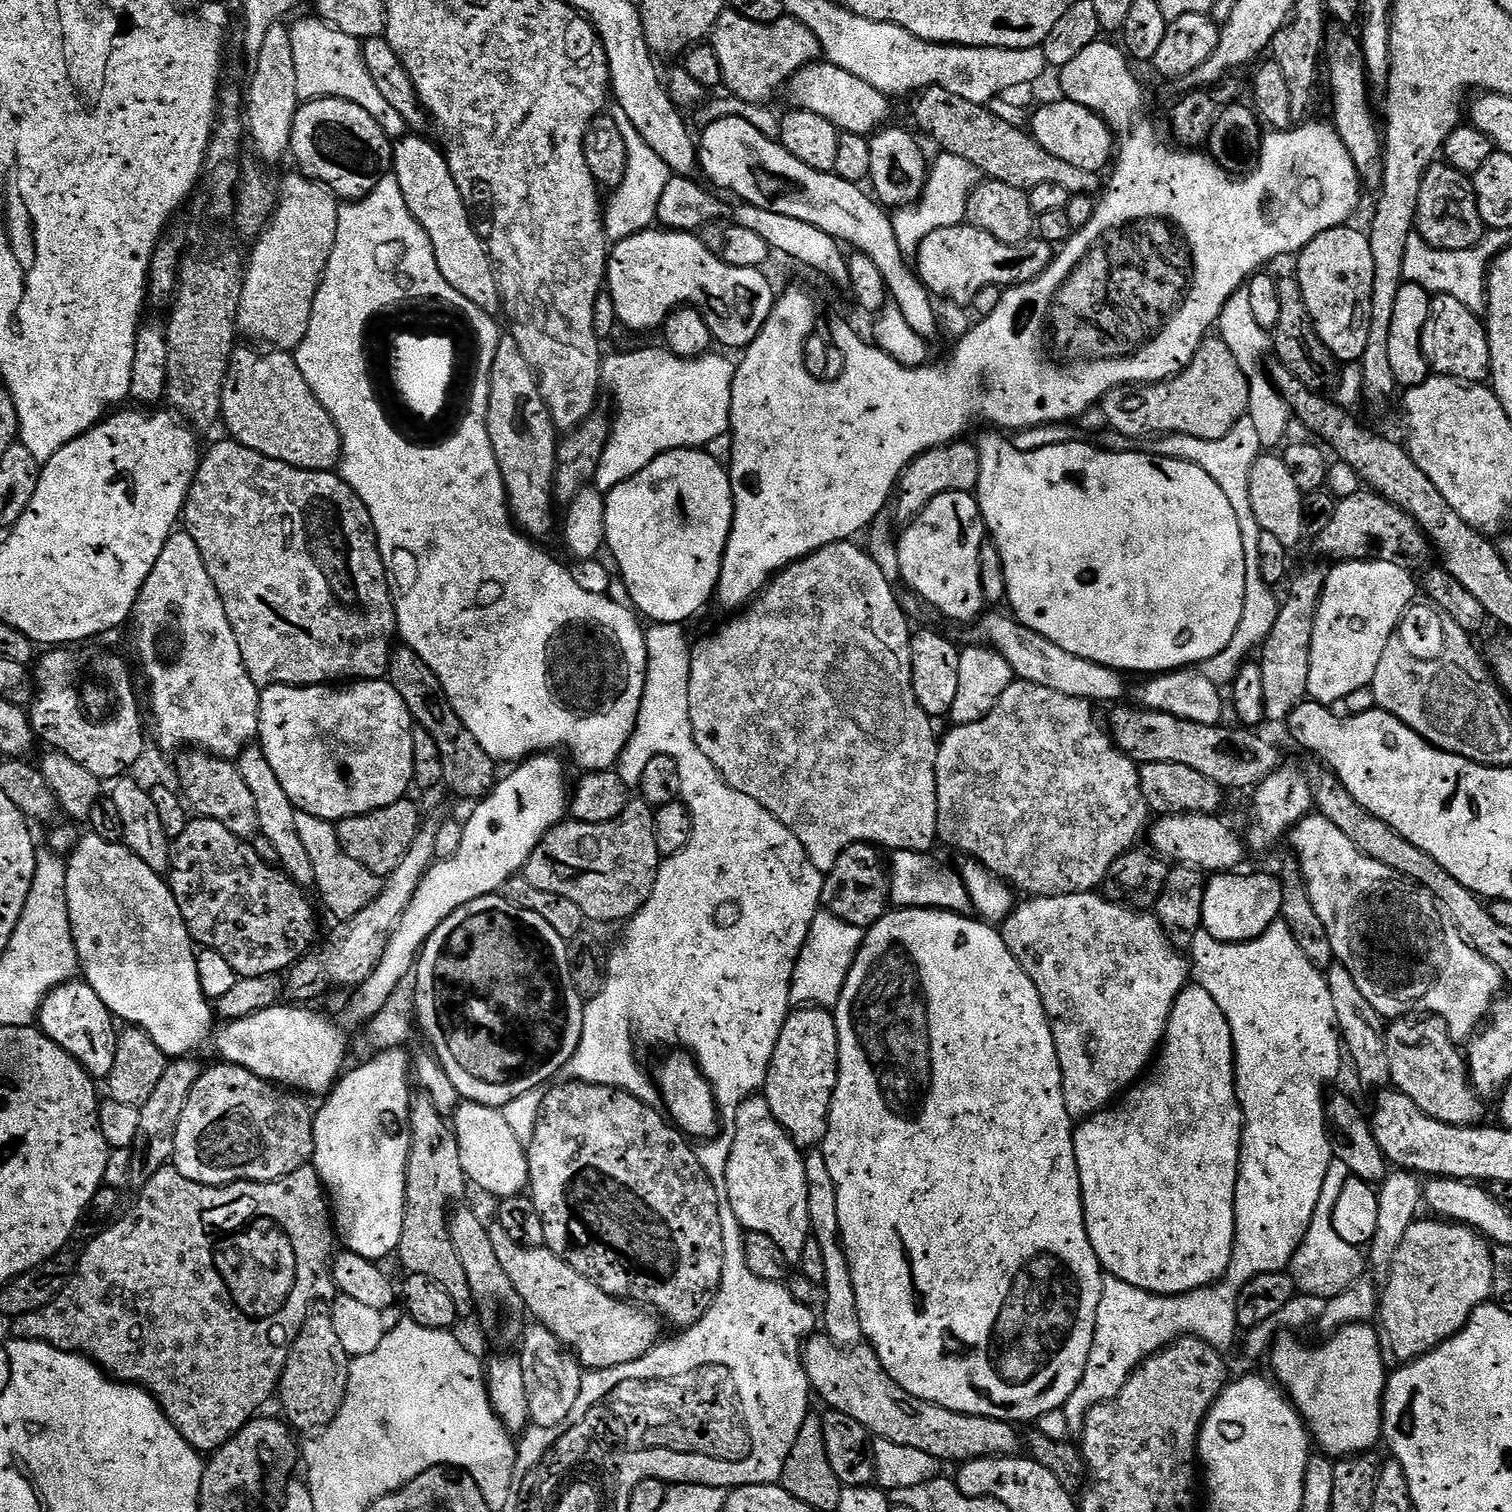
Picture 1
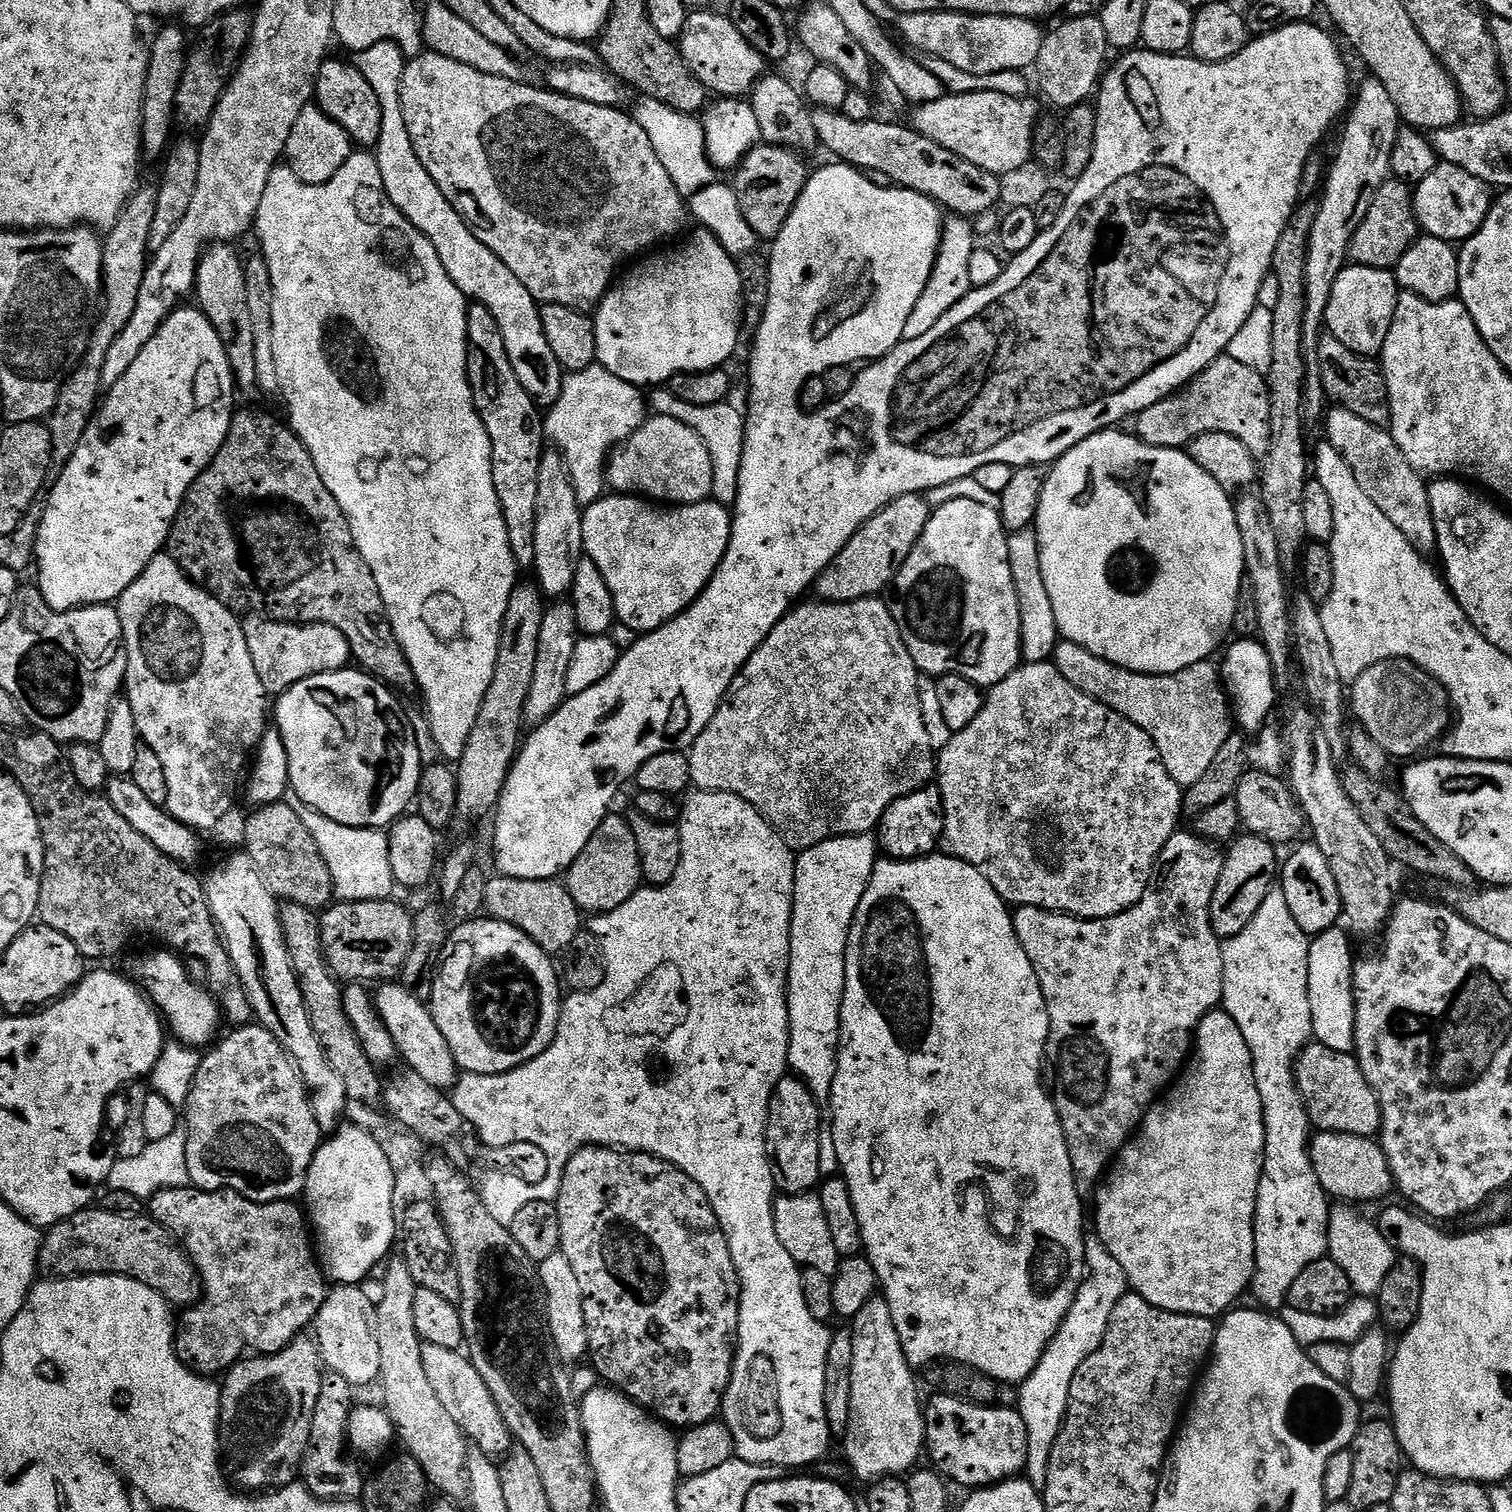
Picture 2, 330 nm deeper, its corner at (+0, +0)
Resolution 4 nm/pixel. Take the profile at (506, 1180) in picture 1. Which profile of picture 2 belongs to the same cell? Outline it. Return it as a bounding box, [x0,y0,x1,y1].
[374,982,458,1090]

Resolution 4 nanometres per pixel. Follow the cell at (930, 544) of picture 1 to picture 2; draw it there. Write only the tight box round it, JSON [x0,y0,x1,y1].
[886,501,1022,690]

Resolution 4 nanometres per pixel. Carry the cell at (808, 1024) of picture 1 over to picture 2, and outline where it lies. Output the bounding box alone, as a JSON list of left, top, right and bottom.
[768,1075,821,1196]

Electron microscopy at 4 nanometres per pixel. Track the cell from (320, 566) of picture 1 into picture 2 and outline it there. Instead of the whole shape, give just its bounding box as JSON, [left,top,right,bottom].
[242,614,352,693]

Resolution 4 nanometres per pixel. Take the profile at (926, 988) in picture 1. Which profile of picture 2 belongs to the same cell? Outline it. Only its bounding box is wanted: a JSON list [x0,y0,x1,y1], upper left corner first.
[830,854,1086,1386]

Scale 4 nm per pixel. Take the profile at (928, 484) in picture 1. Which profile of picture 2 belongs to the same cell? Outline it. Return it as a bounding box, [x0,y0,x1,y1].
[814,492,933,604]

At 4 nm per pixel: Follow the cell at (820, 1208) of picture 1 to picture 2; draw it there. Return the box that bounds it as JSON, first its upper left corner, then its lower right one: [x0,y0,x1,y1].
[842,1298,926,1482]

